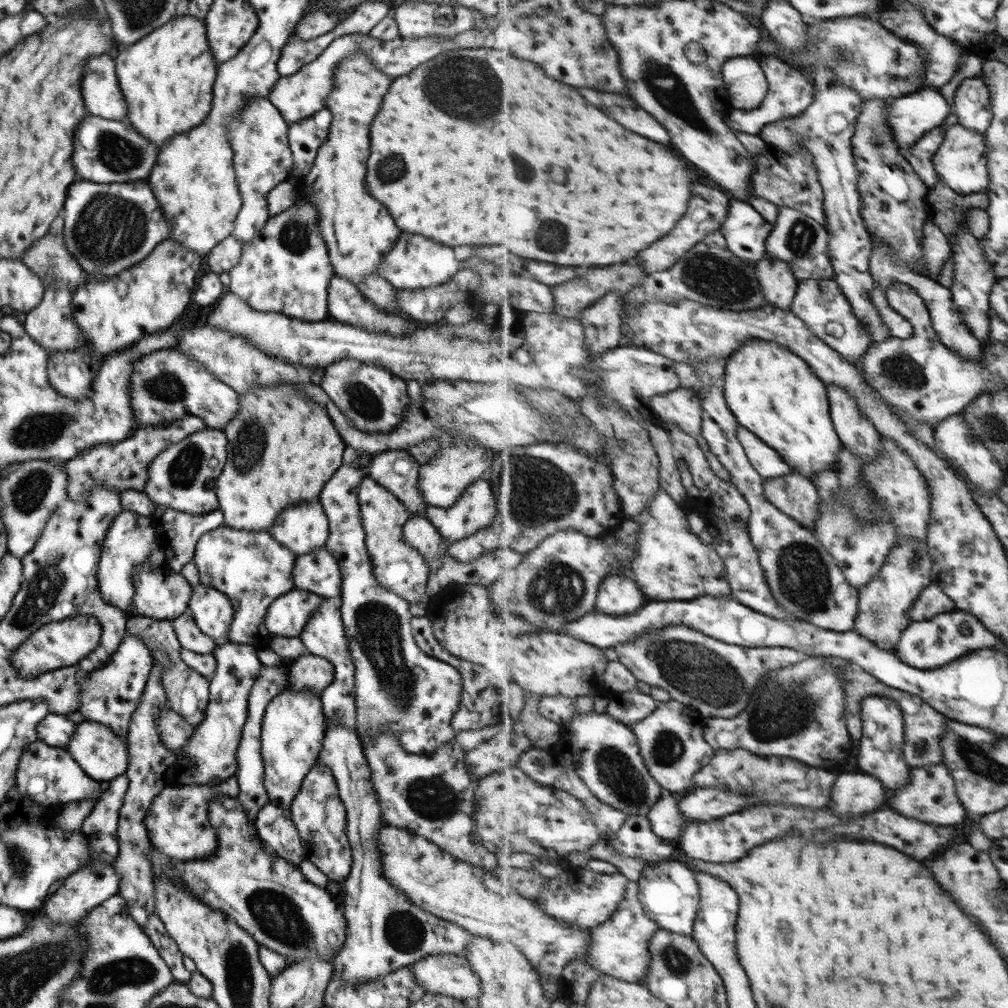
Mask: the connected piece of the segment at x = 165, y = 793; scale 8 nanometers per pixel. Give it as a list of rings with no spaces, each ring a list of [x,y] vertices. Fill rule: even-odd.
[[[234,777],[210,787],[207,785],[175,785],[169,783],[153,800],[147,809],[144,825],[150,846],[157,852],[179,861],[204,859],[211,857],[217,848],[217,839],[214,828],[206,817],[206,806],[209,799],[216,794],[235,797],[238,793],[238,784]]]

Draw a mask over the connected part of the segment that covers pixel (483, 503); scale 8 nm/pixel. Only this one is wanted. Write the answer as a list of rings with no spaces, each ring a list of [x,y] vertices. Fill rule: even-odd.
[[[484,478],[477,479],[449,508],[427,507],[423,516],[449,545],[485,528],[495,512],[493,491]]]

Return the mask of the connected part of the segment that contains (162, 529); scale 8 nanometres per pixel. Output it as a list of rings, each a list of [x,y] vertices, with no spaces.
[[[158,504],[152,514],[161,541],[166,564],[179,574],[181,567],[192,561],[197,539],[209,530],[223,525],[221,511],[192,515]]]

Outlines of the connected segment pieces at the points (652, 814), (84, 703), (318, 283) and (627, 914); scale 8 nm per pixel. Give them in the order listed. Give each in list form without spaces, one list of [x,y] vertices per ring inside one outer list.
[[[665,794],[655,806],[652,806],[647,817],[657,836],[677,843],[687,827],[685,824],[689,824],[689,822],[685,822],[687,818],[681,812],[677,798],[665,796]]]
[[[125,634],[122,638],[122,641],[119,643],[118,649],[115,652],[113,652],[113,654],[111,654],[109,662],[107,662],[107,664],[104,664],[102,667],[92,670],[89,674],[84,675],[84,677],[81,679],[81,688],[79,688],[79,698],[76,711],[84,718],[85,721],[98,722],[103,726],[108,726],[113,731],[113,734],[120,736],[120,738],[125,738],[126,743],[126,734],[128,733],[128,724],[130,721],[130,716],[131,713],[136,709],[137,703],[140,701],[141,693],[144,692],[145,683],[147,682],[148,674],[150,673],[150,667],[151,652],[145,646],[144,641],[141,640],[138,636],[135,636],[134,634]]]
[[[306,195],[296,196],[293,206],[269,217],[253,238],[243,243],[239,260],[227,272],[230,281],[225,288],[226,292],[236,294],[257,312],[279,313],[300,321],[329,320],[326,309],[327,285],[335,274],[328,259],[325,243],[317,228],[316,210],[308,202]]]
[[[631,881],[627,885],[625,900],[619,904],[617,912],[603,925],[594,927],[592,944],[589,949],[589,965],[597,968],[603,975],[634,983],[643,983],[652,969],[653,956],[651,940],[656,937],[661,928],[655,919],[651,919],[640,902],[639,882]]]

